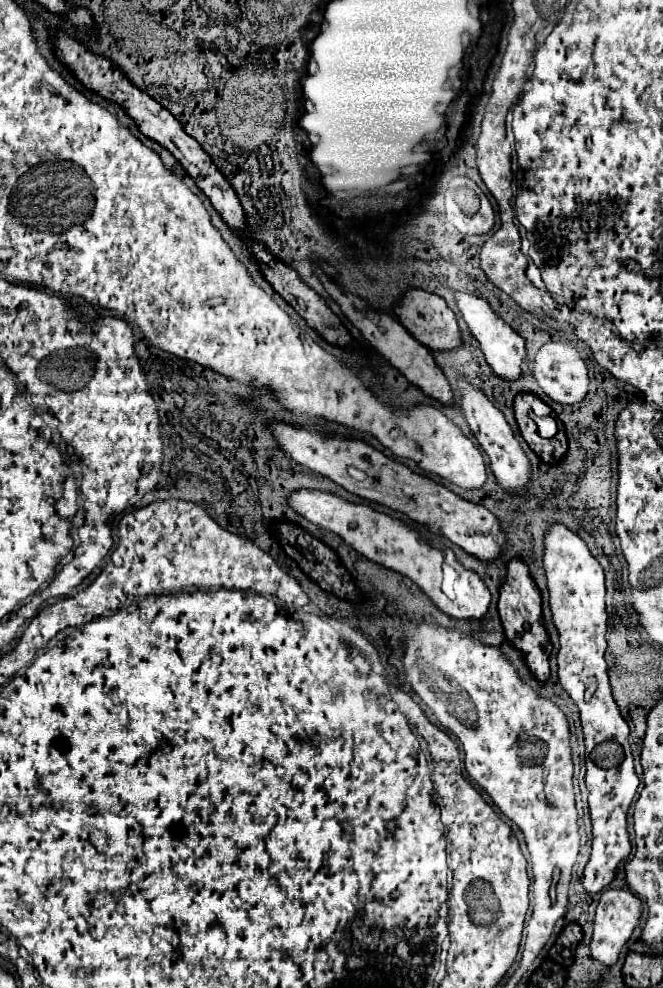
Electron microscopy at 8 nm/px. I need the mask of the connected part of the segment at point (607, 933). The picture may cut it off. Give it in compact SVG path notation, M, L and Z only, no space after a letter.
M623 889L603 891L599 905L597 905L597 913L595 913L595 929L593 929L593 937L591 937L591 955L605 965L613 965L619 957L619 951L623 949L623 945L631 937L633 929L637 927L639 915L641 915L641 901L633 893L623 891Z

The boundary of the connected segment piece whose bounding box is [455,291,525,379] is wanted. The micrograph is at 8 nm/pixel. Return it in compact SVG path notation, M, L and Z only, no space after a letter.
M455 291L455 301L457 301L457 307L459 307L471 335L479 341L481 351L483 351L487 363L491 365L491 369L503 379L517 379L523 371L521 365L523 365L523 359L525 359L523 337L517 331L513 331L507 323L503 323L503 319L493 311L489 301L481 299L481 297L475 297L467 291Z

